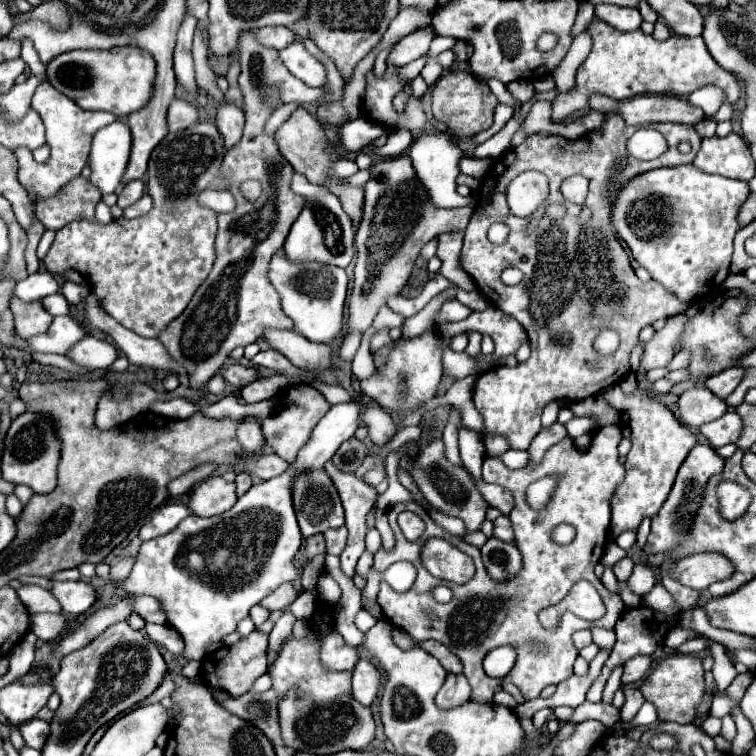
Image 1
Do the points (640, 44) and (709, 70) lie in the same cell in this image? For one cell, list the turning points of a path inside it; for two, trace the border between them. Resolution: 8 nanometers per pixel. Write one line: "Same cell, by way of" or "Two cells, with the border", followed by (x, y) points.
Same cell, by way of (677, 68)

